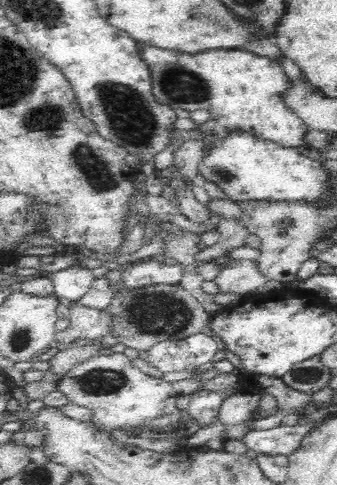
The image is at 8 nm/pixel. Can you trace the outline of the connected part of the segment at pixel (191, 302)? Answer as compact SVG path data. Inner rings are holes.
M120 278L110 282L110 286L112 297L103 309L104 315L113 321L109 325L109 333L116 337L118 343L132 347L141 354L159 341L185 338L198 333L212 319L198 300L180 284L154 284L142 289L132 289L126 287L126 282L122 282Z

